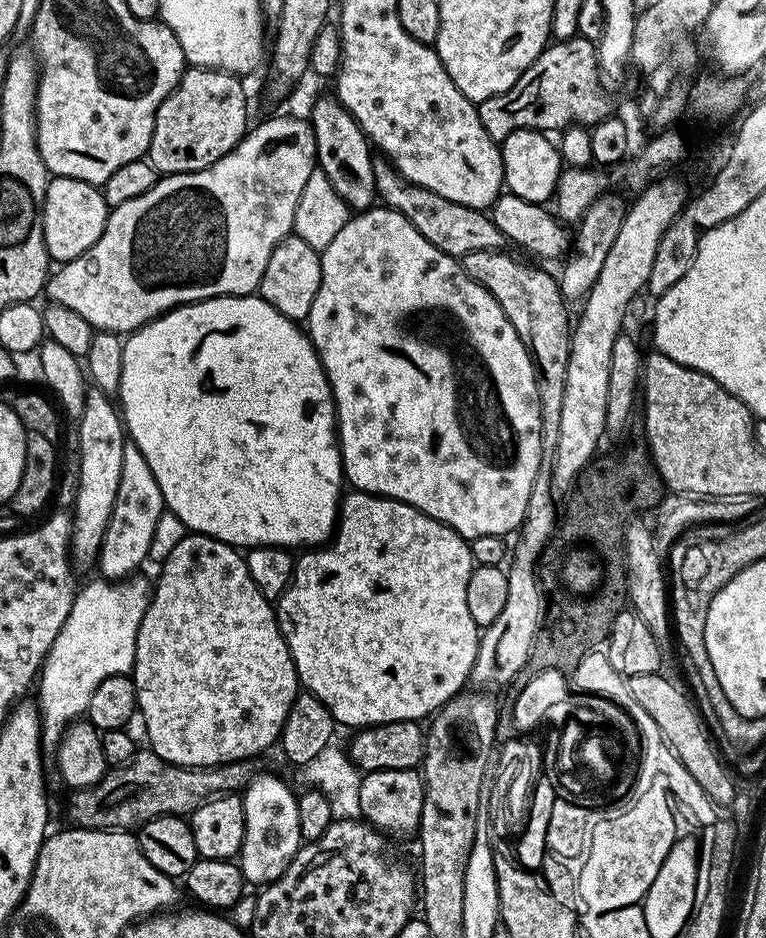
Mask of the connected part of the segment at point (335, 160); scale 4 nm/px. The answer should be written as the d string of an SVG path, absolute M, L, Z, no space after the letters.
M328 94L313 106L310 123L316 139L316 163L319 171L330 178L330 186L338 190L338 198L342 198L342 202L346 202L352 210L373 207L378 200L372 165L374 152L368 136L358 126L350 110L346 110L346 106L342 106L335 95Z

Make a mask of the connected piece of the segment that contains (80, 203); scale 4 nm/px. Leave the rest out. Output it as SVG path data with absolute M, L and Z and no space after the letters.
M52 176L44 195L44 241L49 257L53 261L63 262L78 258L90 250L106 226L109 211L104 193L97 185L87 184L78 178Z

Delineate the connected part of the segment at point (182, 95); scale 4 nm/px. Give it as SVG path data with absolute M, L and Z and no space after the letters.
M189 67L178 86L158 106L156 121L152 127L152 141L146 153L148 163L152 164L157 173L197 172L208 168L218 158L222 158L249 131L248 96L244 93L244 84L239 75L222 72L219 68Z

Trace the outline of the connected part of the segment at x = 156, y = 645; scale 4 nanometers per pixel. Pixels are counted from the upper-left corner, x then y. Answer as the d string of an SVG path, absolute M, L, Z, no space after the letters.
M187 534L174 547L170 556L159 565L160 581L154 584L150 592L148 609L140 623L138 642L136 643L136 664L133 666L130 679L136 685L136 706L146 718L148 731L147 747L171 764L181 764L183 768L215 768L217 764L229 764L235 760L247 761L248 756L256 756L268 747L275 745L280 739L280 731L284 728L286 714L290 714L290 706L298 694L296 667L292 661L290 650L286 646L284 636L276 621L273 605L254 586L254 578L250 578L250 570L246 570L243 555L230 544L224 544L209 536Z

